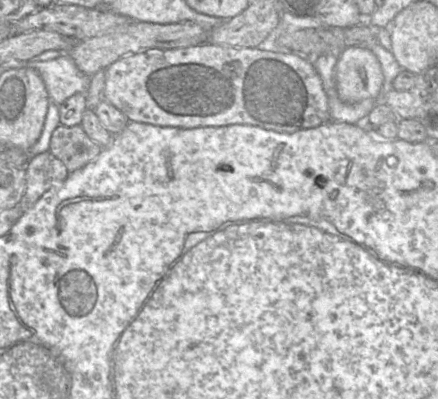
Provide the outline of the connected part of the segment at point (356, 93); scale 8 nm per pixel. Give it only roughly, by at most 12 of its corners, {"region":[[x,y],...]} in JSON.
{"region":[[339,53],[336,88],[345,103],[377,98],[384,81],[376,55]]}

